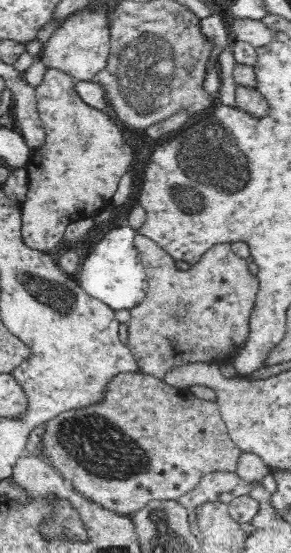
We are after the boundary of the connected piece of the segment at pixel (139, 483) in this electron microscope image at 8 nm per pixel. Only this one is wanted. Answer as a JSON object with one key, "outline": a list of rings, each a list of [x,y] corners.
{"outline":[[[142,372],[118,373],[107,383],[102,403],[62,412],[45,423],[42,453],[69,486],[91,502],[122,516],[133,515],[150,501],[177,500],[193,490],[204,474],[236,472],[242,450],[232,441],[219,405]]]}

